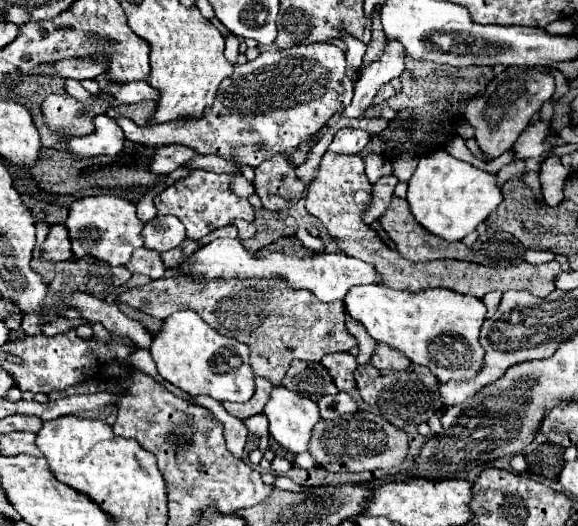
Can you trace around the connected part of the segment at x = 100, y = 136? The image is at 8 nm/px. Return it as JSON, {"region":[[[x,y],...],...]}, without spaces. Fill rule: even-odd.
{"region":[[[96,116],[96,130],[82,138],[70,138],[68,152],[78,156],[114,156],[124,146],[124,132],[114,118]]]}

